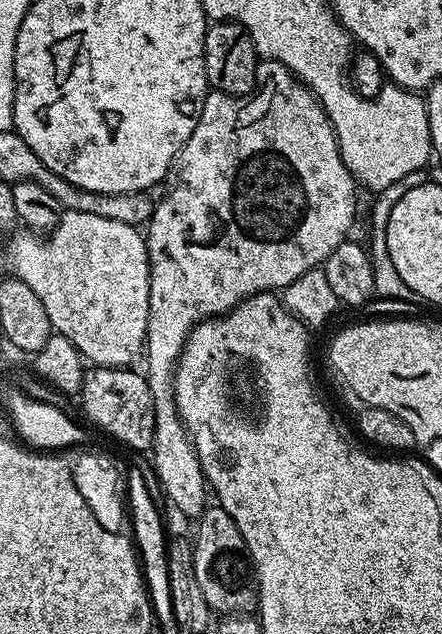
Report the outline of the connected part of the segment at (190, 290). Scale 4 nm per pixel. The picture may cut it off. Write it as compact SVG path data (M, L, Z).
M262 60L257 66L257 85L253 88L253 92L246 95L246 97L232 97L226 93L216 91L206 93L203 111L199 115L199 123L195 123L195 131L191 131L191 139L187 139L187 143L183 143L183 147L177 152L177 158L173 160L173 165L169 169L167 184L164 189L165 198L154 204L153 215L147 222L149 318L147 319L147 331L145 332L143 362L145 361L146 367L144 366L144 368L147 370L149 386L157 404L157 422L155 423L155 435L153 436L151 462L164 493L164 500L169 505L170 503L173 504L183 516L197 519L207 508L207 500L205 501L207 482L201 461L197 458L197 452L193 446L193 438L186 431L175 404L175 370L181 360L181 352L187 343L189 332L203 321L228 313L240 301L245 301L257 293L284 291L295 279L299 279L299 275L318 268L331 255L331 251L335 251L335 247L342 245L350 236L349 228L353 225L353 212L357 209L357 189L359 190L359 185L358 182L353 180L353 174L343 163L333 125L329 121L329 116L323 111L321 104L317 102L315 94L290 69L283 67L283 63Z

